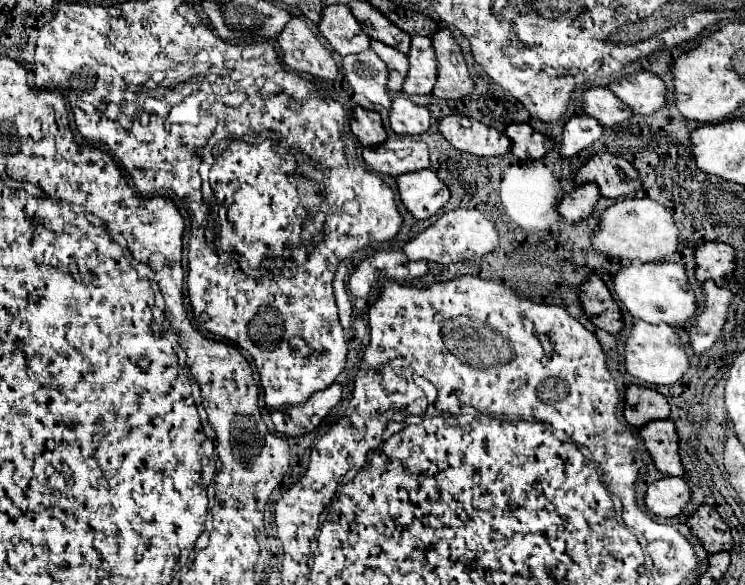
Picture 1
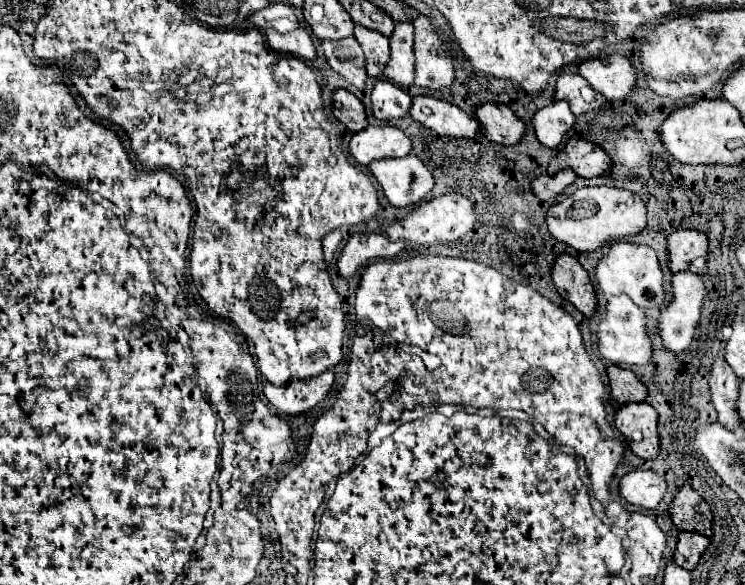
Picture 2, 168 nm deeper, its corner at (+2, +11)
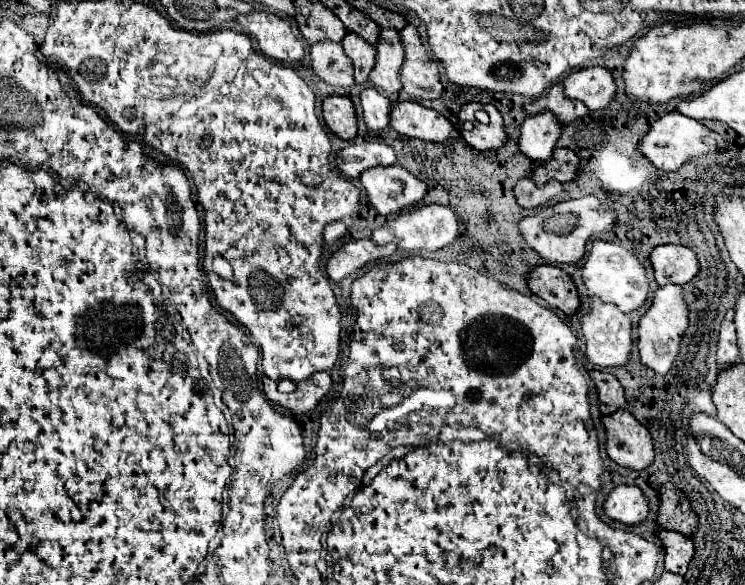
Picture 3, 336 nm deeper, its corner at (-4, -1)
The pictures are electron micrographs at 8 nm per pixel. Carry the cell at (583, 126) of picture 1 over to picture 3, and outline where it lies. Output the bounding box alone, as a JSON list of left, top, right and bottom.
[519,112,563,162]

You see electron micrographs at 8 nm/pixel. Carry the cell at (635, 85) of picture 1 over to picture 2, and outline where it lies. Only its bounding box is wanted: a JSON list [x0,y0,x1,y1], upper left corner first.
[575,54,635,100]

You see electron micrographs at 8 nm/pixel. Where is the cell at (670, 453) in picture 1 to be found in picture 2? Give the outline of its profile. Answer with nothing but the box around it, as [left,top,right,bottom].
[615,402,657,460]

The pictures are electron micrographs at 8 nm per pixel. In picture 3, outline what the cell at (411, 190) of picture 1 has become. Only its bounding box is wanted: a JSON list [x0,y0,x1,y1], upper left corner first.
[359,164,427,216]

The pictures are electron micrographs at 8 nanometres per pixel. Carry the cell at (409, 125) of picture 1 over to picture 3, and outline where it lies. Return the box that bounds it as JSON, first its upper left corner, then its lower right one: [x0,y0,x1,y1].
[361,88,391,130]

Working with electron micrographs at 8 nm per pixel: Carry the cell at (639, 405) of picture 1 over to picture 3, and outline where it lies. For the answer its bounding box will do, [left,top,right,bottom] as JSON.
[591,370,627,416]

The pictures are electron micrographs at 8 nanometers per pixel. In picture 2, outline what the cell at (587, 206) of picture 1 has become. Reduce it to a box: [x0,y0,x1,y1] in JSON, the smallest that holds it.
[531,170,577,202]

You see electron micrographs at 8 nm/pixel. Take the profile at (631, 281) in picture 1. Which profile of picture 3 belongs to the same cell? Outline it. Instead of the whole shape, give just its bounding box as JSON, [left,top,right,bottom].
[581,240,649,314]

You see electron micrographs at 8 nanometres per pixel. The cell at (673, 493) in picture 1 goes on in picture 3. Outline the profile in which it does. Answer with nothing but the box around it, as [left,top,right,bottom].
[605,486,649,524]

